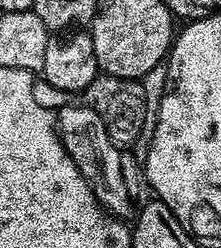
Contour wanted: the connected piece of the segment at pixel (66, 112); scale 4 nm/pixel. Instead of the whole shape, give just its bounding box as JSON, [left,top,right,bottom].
[57,102,133,218]

